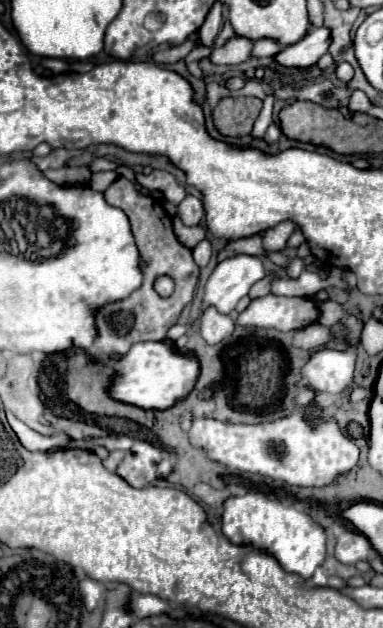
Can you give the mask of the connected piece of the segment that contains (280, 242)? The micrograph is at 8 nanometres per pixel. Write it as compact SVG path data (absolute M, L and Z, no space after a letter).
M282 221L278 223L276 227L270 227L264 231L262 235L262 245L266 251L282 251L286 247L286 241L288 237L292 235L294 231L294 223L292 221Z

